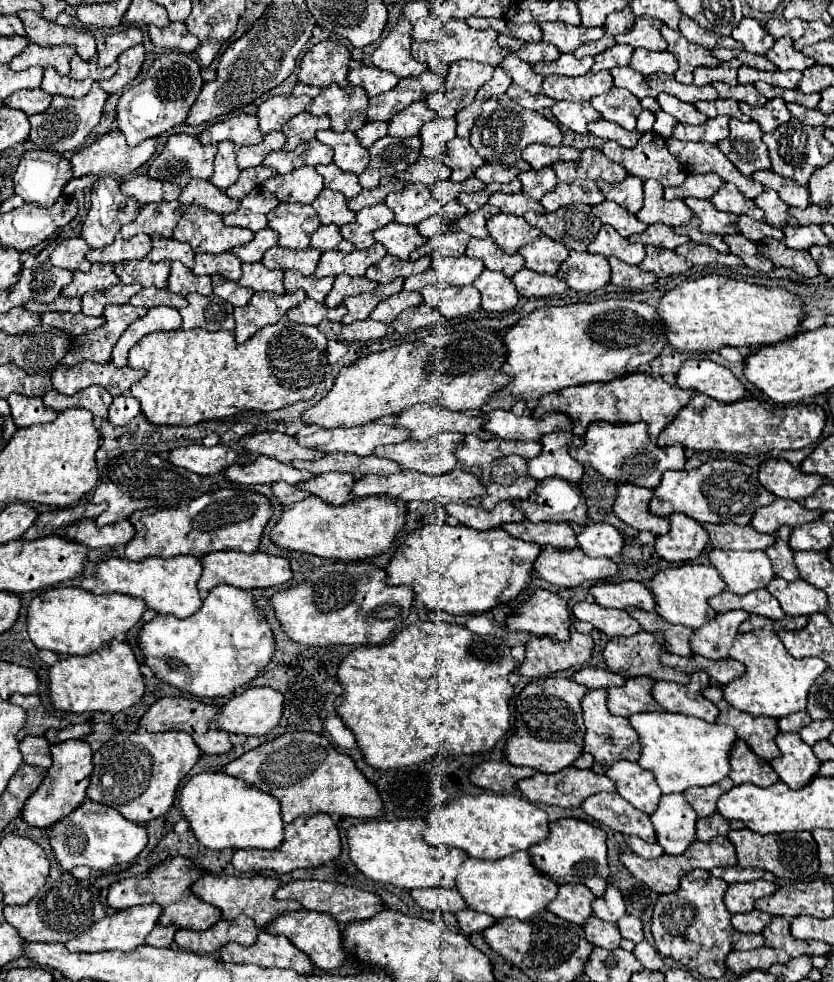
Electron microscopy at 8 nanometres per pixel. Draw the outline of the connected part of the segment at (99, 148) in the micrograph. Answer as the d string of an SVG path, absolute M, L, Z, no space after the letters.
M112 131L96 139L90 147L72 155L72 173L74 177L98 173L126 177L142 167L154 155L156 147L158 139L146 139L142 145L130 147L126 139L122 139L120 131Z

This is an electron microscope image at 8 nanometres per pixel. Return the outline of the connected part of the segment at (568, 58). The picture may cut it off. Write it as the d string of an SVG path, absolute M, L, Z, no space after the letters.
M562 53L556 61L542 61L532 65L532 69L540 75L568 75L568 77L578 77L590 71L594 65L594 57L584 57L576 59L574 53Z

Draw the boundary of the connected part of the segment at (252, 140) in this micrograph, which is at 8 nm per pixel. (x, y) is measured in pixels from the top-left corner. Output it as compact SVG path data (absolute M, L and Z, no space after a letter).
M236 115L218 123L212 123L198 135L198 139L208 145L220 141L232 141L236 145L258 145L262 143L262 133L258 129L258 119L254 115Z

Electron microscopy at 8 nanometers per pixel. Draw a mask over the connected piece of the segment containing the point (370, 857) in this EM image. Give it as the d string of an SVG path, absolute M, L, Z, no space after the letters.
M398 819L398 821L366 821L346 829L350 845L350 861L362 875L372 881L390 883L400 889L420 887L454 887L458 867L466 861L466 853L456 847L430 847L422 839L422 819Z

